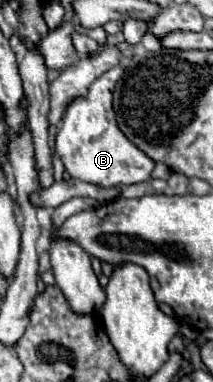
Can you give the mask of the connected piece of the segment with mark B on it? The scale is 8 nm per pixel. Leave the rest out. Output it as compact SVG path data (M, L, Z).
M116 65L116 69L110 69L108 73L100 75L88 89L84 97L76 97L68 103L62 125L56 133L56 153L62 159L66 171L72 175L72 179L104 185L104 187L120 187L120 185L132 185L142 183L150 177L154 169L154 161L124 137L116 125L116 115L112 109L112 89L116 81L122 78L124 67Z

